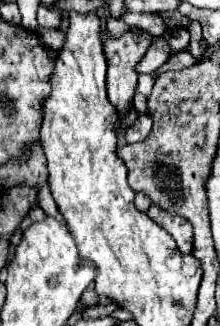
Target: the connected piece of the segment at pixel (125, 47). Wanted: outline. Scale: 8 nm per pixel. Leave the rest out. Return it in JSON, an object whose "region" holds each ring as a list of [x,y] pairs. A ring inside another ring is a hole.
{"region":[[[125,32],[121,38],[107,38],[105,44],[103,44],[103,50],[105,50],[105,56],[107,56],[107,64],[109,64],[109,70],[107,70],[107,96],[109,96],[109,102],[115,106],[117,110],[117,126],[115,126],[115,134],[121,134],[121,126],[123,126],[123,120],[127,118],[127,114],[133,110],[133,96],[137,92],[137,62],[143,58],[143,54],[147,52],[151,44],[151,36],[141,32],[141,34],[133,34],[133,32]]]}

